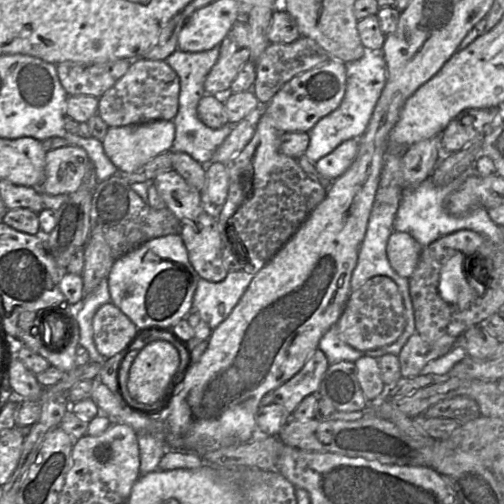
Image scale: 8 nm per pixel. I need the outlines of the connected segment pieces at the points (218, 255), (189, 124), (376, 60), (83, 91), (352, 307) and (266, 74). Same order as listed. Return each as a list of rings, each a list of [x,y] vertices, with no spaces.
[[[207,206],[207,210],[195,219],[180,222],[179,235],[198,276],[210,282],[222,281],[229,271],[222,261],[222,241],[216,213]]]
[[[219,46],[201,52],[183,52],[176,49],[164,61],[176,72],[179,77],[180,91],[178,98],[178,111],[174,119],[175,137],[172,151],[183,152],[190,155],[202,165],[211,163],[216,149],[230,134],[235,124],[227,123],[221,128],[212,129],[206,126],[198,117],[197,105],[205,95],[204,81],[219,57]]]
[[[365,48],[364,56],[346,65],[346,92],[337,109],[321,118],[308,131],[309,144],[304,153],[307,159],[316,163],[320,158],[331,153],[344,141],[360,139],[365,133],[374,108],[382,94],[387,81],[387,65],[381,51]]]
[[[126,58],[96,64],[64,61],[56,64],[57,75],[69,96],[100,98],[128,71],[131,62]]]
[[[374,276],[352,291],[336,324],[339,337],[359,351],[368,351],[394,343],[406,325],[403,297],[394,280]]]
[[[301,36],[291,43],[270,43],[255,62],[256,76],[252,91],[260,103],[260,110],[291,78],[331,59],[333,58],[320,45],[308,37]]]

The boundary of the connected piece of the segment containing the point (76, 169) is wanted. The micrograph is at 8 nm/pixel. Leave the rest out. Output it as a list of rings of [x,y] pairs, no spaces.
[[[67,145],[46,152],[45,178],[38,191],[49,194],[71,194],[83,181],[89,157],[84,149]]]

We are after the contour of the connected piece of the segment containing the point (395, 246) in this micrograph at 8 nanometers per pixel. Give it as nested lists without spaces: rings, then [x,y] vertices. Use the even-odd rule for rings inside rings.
[[[394,231],[387,243],[387,257],[392,268],[402,277],[414,273],[422,246],[407,232]]]

